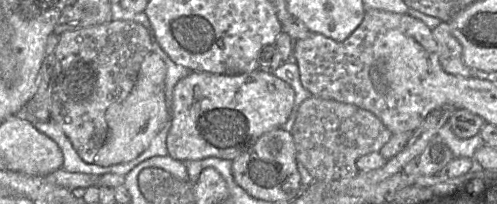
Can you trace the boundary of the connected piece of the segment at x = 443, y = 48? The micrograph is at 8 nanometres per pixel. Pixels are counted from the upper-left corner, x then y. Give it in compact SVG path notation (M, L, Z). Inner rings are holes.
M441 22L432 29L432 35L438 47L439 62L442 68L453 75L472 76L473 70L464 63L462 47L451 33L448 22Z

